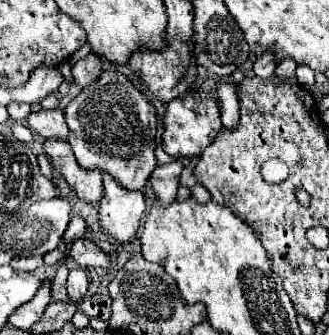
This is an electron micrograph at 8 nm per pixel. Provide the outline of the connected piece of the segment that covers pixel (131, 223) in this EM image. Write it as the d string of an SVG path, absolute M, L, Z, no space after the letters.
M102 173L104 177L104 203L100 205L100 227L118 239L120 243L130 241L146 211L146 197L142 191L128 191L114 177Z

